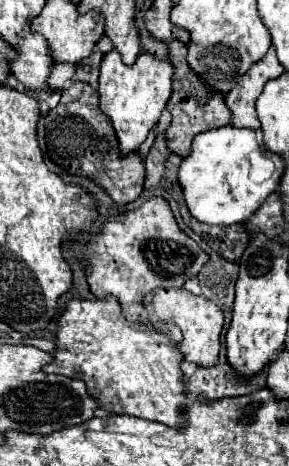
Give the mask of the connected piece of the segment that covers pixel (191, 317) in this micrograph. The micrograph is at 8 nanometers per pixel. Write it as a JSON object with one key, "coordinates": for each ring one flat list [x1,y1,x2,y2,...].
{"coordinates":[[158,289,144,297,144,307,146,307,146,319,152,321,160,331,164,331,168,323,176,325,182,331,184,339,178,343,178,351,186,361,192,361,198,367,218,365,220,331,224,325,224,315,210,299,192,295,186,289]]}

